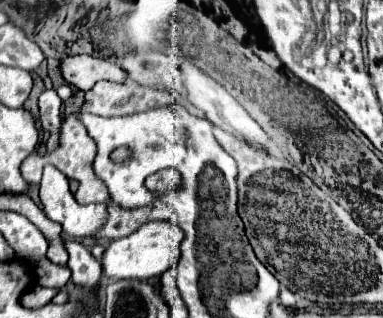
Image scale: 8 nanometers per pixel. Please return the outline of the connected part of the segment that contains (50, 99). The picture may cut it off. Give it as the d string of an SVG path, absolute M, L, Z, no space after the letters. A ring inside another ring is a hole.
M54 88L44 90L38 98L38 110L40 110L40 124L44 130L48 130L50 137L47 141L47 153L58 146L62 122L60 119L61 98Z

